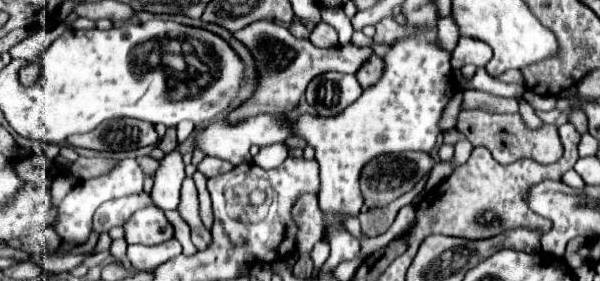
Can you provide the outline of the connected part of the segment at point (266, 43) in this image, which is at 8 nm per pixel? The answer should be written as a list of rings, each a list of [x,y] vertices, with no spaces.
[[[258,20],[258,22],[252,22],[248,24],[248,28],[242,28],[236,32],[236,38],[242,40],[254,54],[256,62],[258,62],[258,70],[260,70],[260,84],[258,84],[258,90],[254,92],[254,96],[244,102],[238,110],[230,112],[230,120],[232,116],[252,116],[256,112],[278,112],[280,116],[284,116],[290,108],[294,108],[300,100],[300,96],[304,94],[308,82],[318,76],[318,74],[324,74],[324,72],[330,72],[330,70],[336,70],[336,72],[344,72],[344,74],[356,74],[356,68],[360,68],[360,64],[364,62],[364,56],[370,56],[372,50],[370,48],[356,48],[352,44],[348,46],[332,46],[332,48],[316,48],[310,44],[310,40],[298,40],[290,34],[288,28],[280,26],[278,22],[272,22],[272,20]]]

